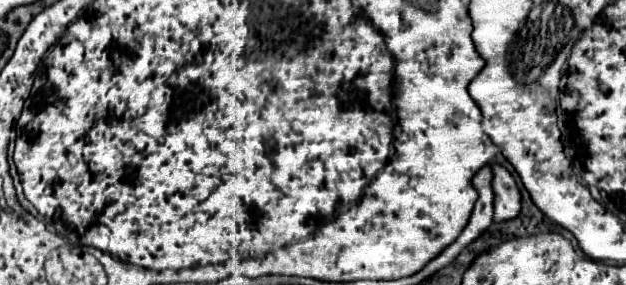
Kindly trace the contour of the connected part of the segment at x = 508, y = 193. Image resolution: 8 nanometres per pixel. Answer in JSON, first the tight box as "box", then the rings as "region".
{"box":[491,164,521,222],"region":[[[491,164],[493,170],[493,210],[495,210],[495,220],[503,222],[509,218],[515,218],[521,210],[521,194],[515,186],[513,176],[507,172],[507,168],[503,168],[501,164]]]}

